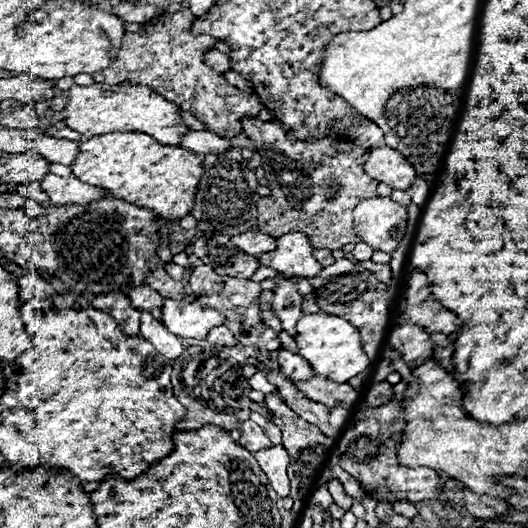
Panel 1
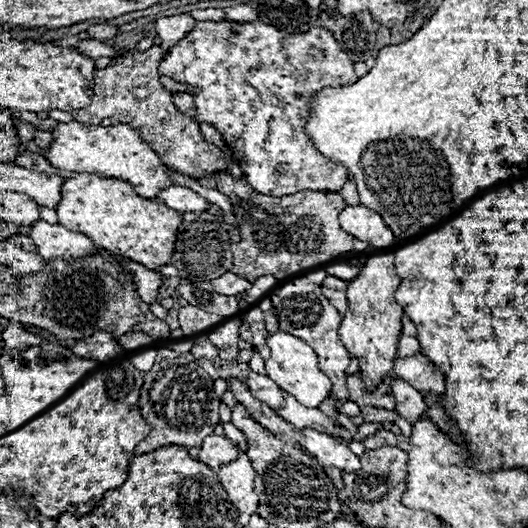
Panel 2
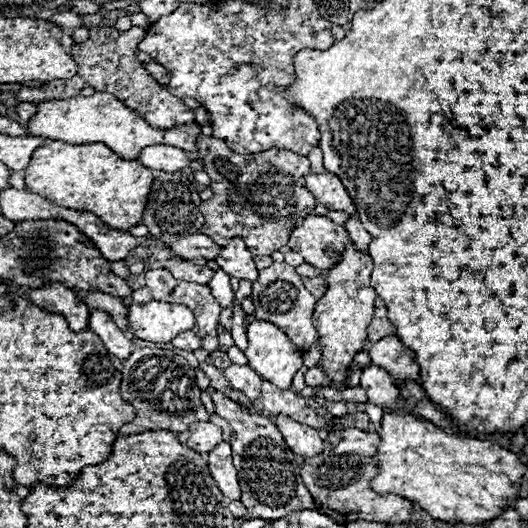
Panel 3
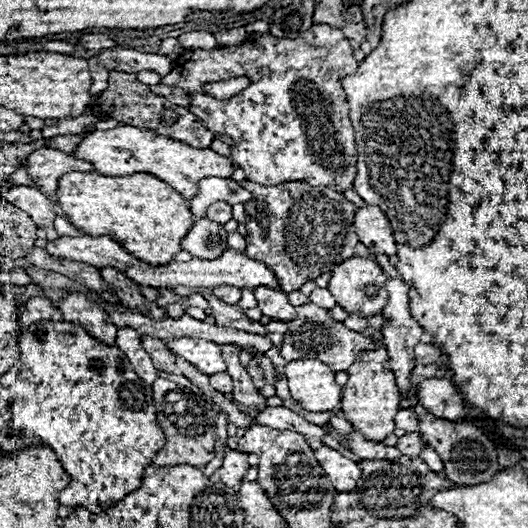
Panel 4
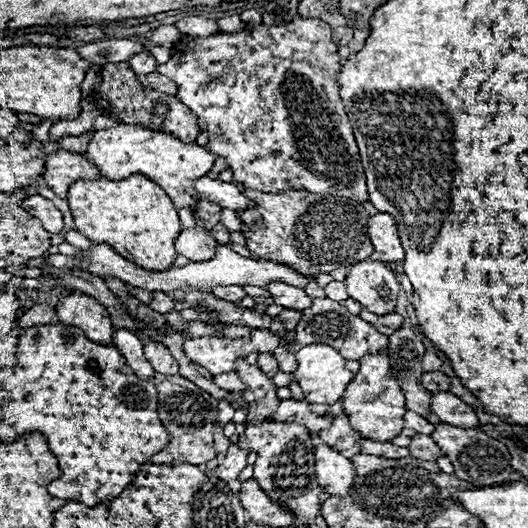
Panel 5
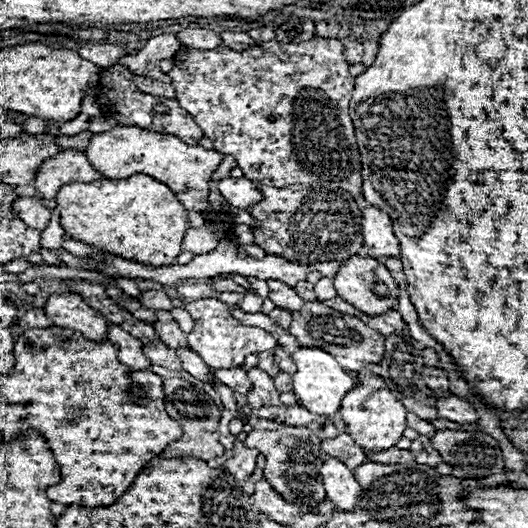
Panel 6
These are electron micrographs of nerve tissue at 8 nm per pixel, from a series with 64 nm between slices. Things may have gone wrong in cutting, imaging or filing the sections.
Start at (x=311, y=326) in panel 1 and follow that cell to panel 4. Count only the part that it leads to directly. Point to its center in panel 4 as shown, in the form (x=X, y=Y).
(x=312, y=384)

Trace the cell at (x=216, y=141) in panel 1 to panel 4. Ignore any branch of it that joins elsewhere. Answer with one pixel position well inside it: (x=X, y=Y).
(x=212, y=189)

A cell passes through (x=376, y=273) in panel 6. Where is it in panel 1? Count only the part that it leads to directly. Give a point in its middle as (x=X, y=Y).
(x=383, y=225)

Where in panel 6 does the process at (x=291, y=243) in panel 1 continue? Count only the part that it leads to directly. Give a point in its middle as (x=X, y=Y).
(x=285, y=297)

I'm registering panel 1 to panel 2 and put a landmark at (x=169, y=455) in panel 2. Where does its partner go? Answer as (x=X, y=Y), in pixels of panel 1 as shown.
(x=215, y=434)

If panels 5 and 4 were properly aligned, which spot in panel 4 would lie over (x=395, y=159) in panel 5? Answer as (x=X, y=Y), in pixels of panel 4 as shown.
(x=393, y=155)

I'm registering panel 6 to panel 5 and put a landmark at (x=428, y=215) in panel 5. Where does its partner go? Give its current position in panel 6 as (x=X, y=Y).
(x=419, y=207)

